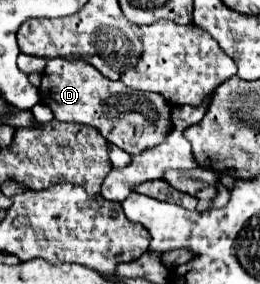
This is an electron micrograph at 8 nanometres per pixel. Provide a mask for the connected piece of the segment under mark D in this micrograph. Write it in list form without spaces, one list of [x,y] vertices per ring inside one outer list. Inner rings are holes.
[[[49,61],[41,81],[41,101],[53,111],[55,119],[95,125],[99,133],[129,155],[139,155],[157,147],[173,129],[171,107],[157,93],[141,93],[141,97],[119,95],[113,81],[101,77],[93,65],[85,61]]]

